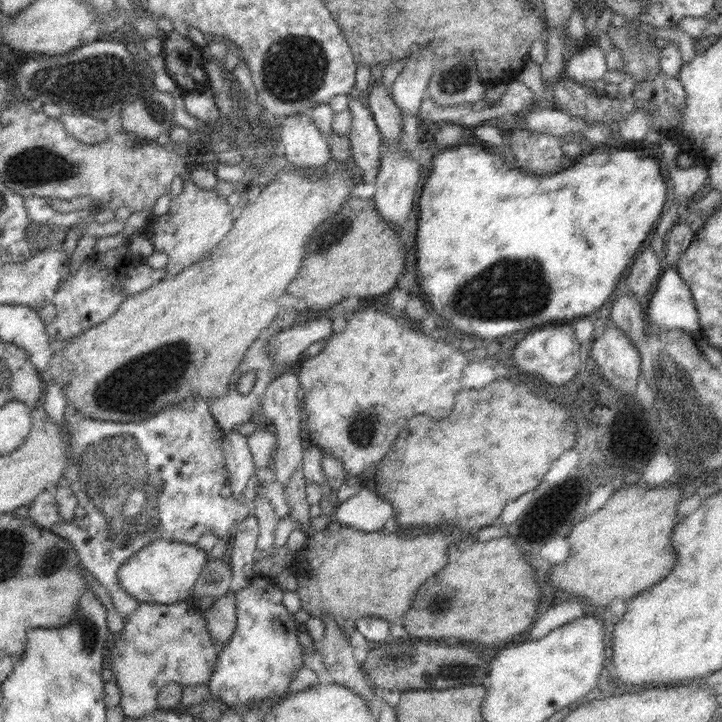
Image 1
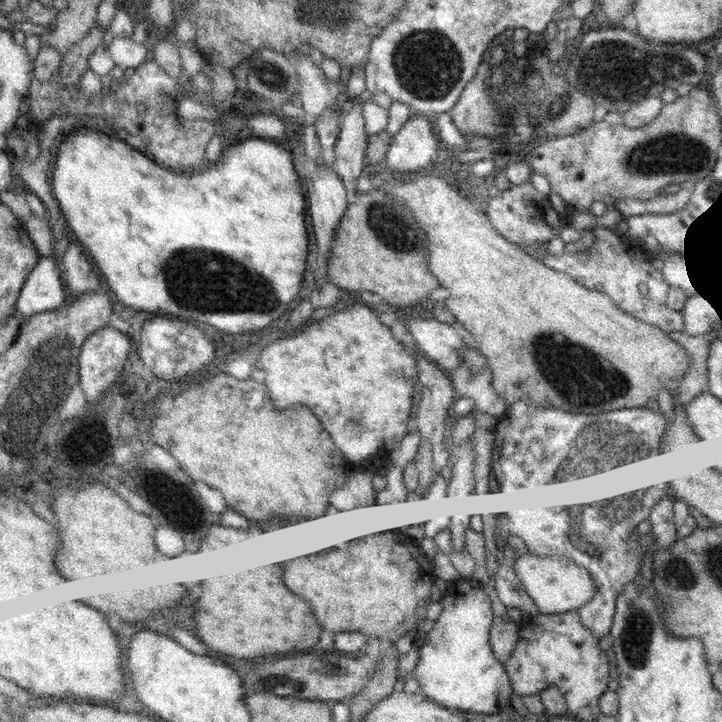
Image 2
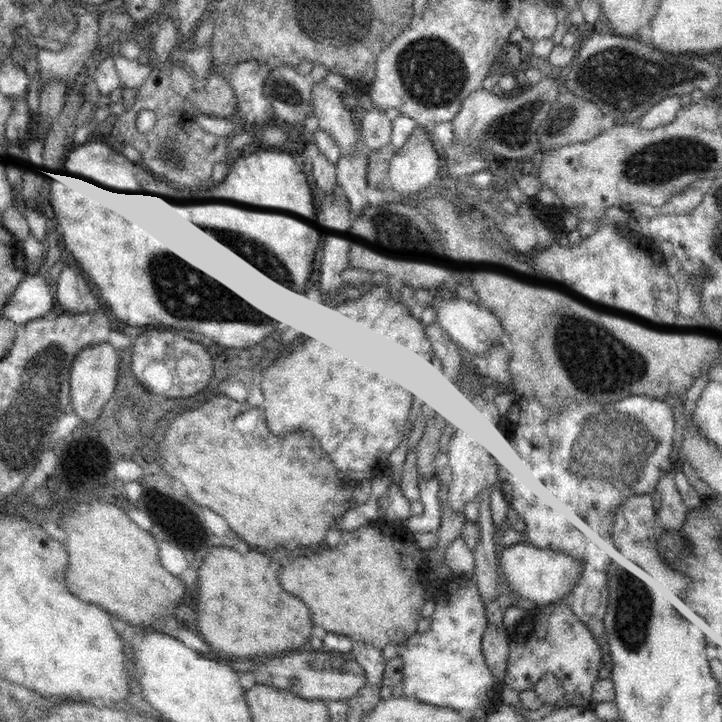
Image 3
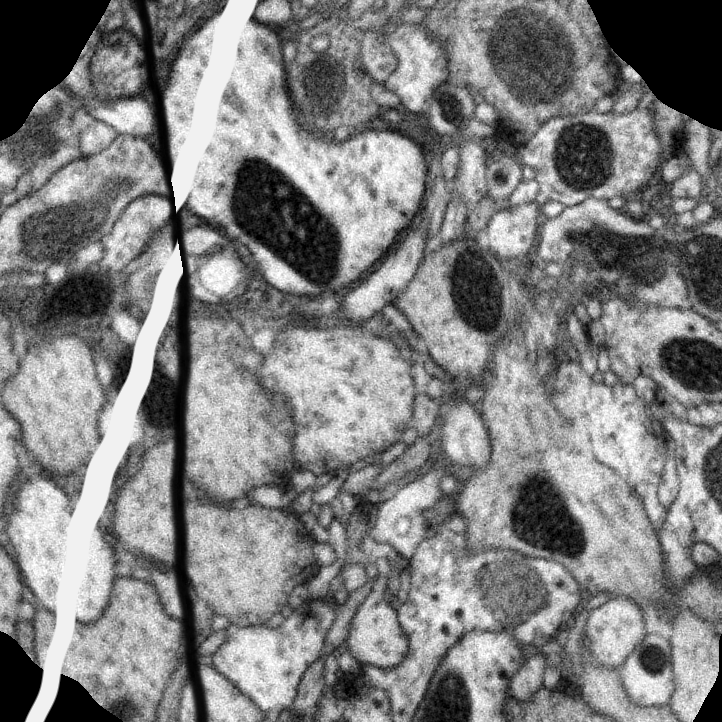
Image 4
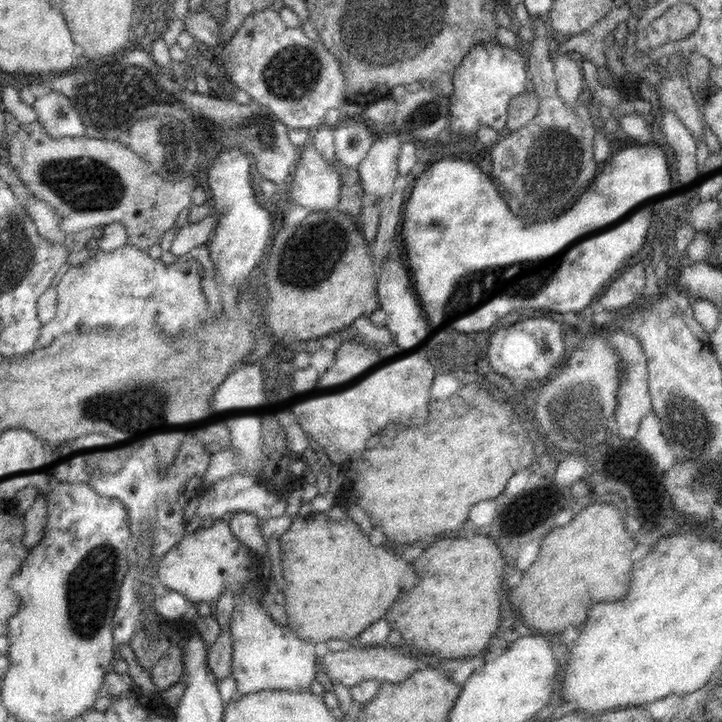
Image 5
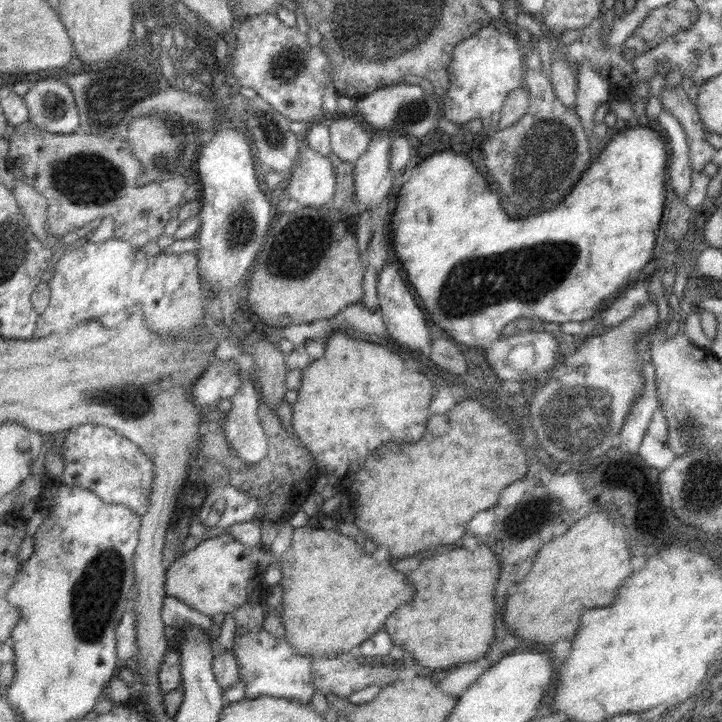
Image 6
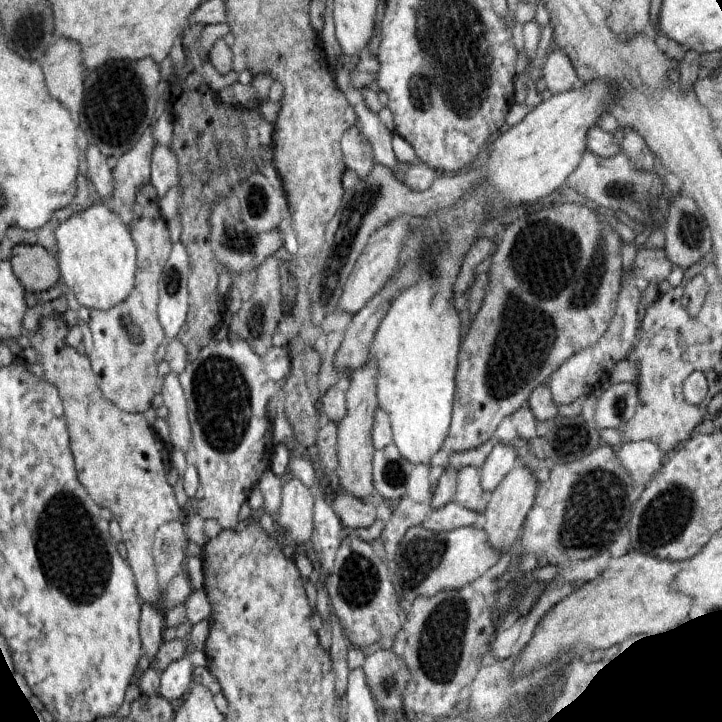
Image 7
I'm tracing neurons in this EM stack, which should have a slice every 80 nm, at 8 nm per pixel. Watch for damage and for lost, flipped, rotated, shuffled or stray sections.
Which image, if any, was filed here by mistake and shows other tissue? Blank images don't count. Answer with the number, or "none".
7

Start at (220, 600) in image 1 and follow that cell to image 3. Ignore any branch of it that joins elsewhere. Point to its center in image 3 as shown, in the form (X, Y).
(495, 642)

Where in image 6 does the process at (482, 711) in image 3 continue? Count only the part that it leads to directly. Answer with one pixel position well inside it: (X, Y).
(268, 666)

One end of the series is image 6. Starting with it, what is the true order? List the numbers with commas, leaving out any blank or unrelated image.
6, 5, 4, 3, 2, 1

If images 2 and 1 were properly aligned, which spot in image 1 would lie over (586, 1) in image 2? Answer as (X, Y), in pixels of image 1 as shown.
(132, 12)

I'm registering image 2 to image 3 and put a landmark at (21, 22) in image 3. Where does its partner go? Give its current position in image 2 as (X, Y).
(16, 4)

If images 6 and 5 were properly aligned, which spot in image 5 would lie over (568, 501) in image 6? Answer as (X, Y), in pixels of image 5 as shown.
(565, 495)

